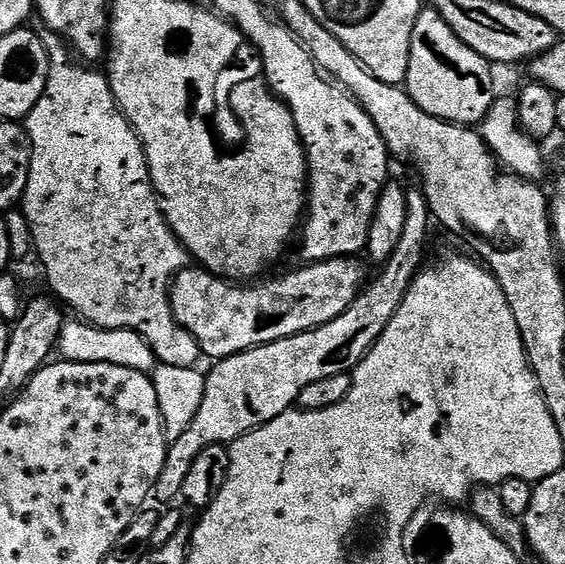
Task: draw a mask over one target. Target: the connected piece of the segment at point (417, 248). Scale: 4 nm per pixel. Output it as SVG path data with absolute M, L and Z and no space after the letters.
M414 188L407 189L405 235L401 235L397 251L393 251L386 265L382 266L380 273L383 274L372 285L370 282L355 302L333 319L333 323L238 353L210 366L211 373L206 374L205 399L201 399L201 407L197 407L193 423L189 423L183 434L167 446L165 467L161 467L161 475L157 475L155 484L158 496L178 498L182 494L185 478L205 447L230 446L237 438L288 412L309 383L329 379L329 375L351 373L363 361L385 327L389 327L393 315L397 315L425 263L423 252L427 249L427 232L433 226L433 218L422 188Z

